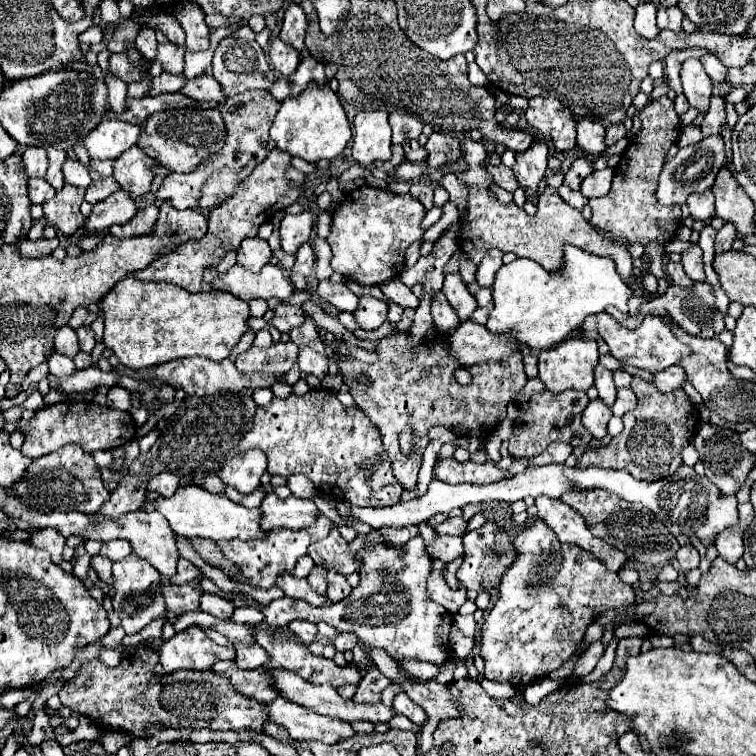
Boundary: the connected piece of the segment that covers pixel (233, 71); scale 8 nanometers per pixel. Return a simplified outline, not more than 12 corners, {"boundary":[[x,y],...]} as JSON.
{"boundary":[[225,37],[213,77],[225,97],[269,89],[273,69],[255,41]]}

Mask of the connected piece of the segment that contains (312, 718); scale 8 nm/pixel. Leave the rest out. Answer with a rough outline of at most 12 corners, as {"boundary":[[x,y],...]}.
{"boundary":[[283,697],[269,721],[291,739],[335,745],[355,735],[349,721],[315,713]]}

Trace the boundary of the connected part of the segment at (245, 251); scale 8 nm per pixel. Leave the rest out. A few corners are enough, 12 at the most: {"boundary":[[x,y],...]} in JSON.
{"boundary":[[253,237],[239,245],[237,265],[259,271],[271,259],[267,241]]}

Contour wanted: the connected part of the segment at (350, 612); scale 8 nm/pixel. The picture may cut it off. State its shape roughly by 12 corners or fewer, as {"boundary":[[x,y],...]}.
{"boundary":[[417,535],[367,545],[339,603],[281,597],[269,627],[325,621],[365,651],[441,665],[453,621],[427,597],[433,565]]}

